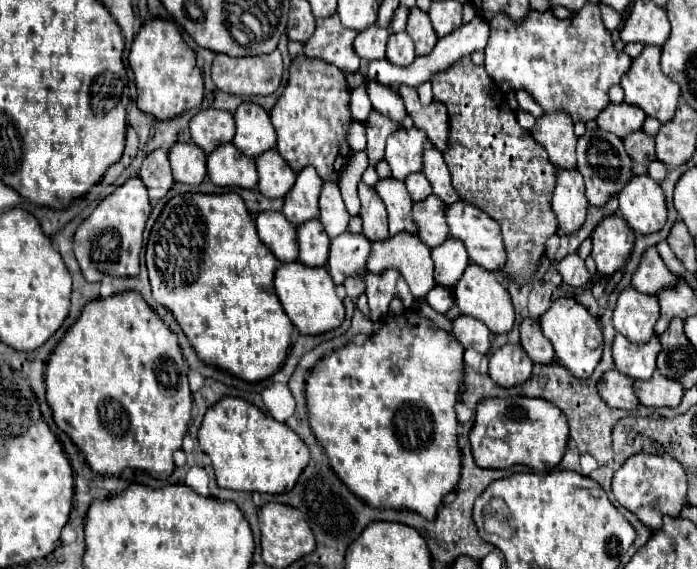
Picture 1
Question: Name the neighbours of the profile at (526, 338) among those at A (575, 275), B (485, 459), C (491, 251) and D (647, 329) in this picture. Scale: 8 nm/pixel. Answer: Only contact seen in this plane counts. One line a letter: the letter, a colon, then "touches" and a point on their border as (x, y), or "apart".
A: apart
B: apart
C: apart
D: apart

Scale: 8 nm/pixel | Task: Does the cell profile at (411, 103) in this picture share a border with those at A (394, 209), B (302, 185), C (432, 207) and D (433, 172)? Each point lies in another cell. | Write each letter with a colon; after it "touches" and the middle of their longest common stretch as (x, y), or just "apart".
A: apart
B: apart
C: apart
D: touches (435, 148)

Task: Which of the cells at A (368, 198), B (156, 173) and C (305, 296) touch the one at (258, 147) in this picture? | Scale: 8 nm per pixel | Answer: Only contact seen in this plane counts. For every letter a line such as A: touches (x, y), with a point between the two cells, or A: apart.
A: apart
B: apart
C: apart

